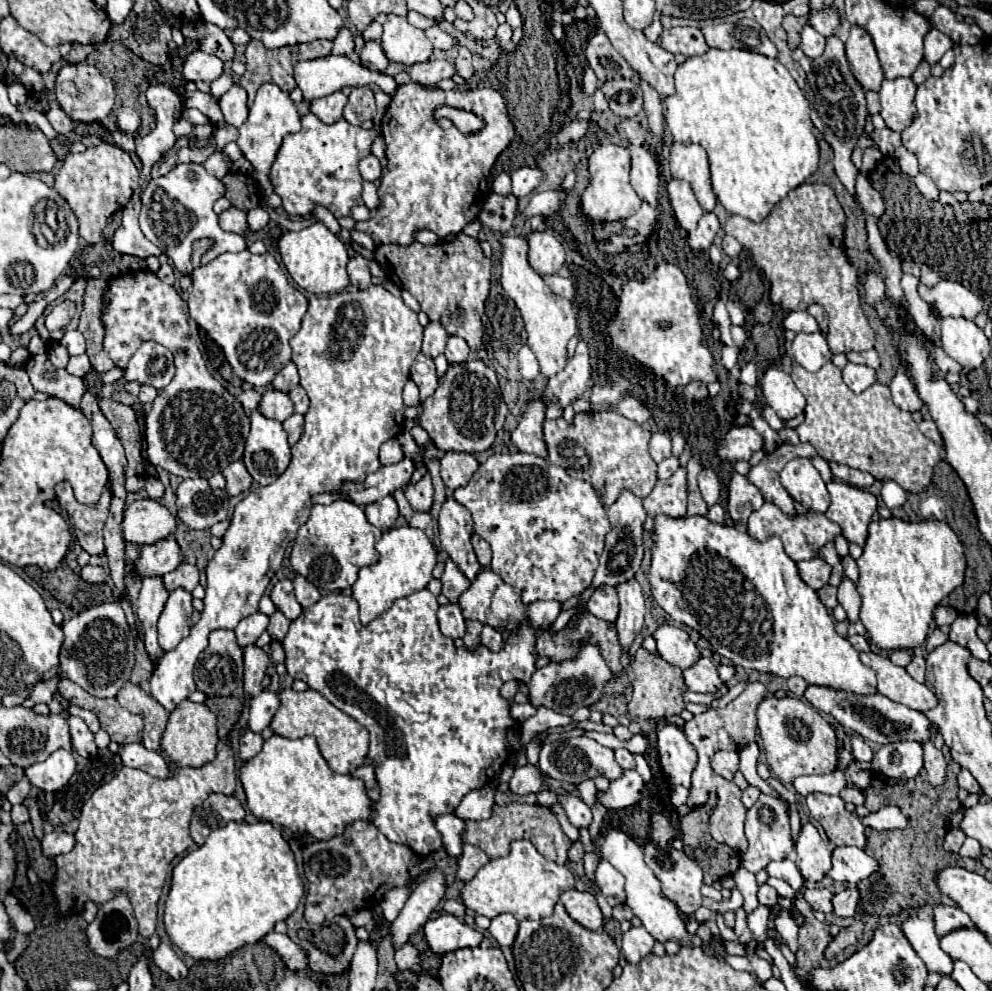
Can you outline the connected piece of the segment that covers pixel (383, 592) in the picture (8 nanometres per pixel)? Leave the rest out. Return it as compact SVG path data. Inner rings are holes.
M404 525L404 527L392 527L382 533L380 541L376 543L376 551L380 555L376 565L364 567L358 573L356 585L352 585L352 597L360 605L360 621L368 625L372 619L376 619L380 613L392 607L396 599L402 599L414 591L424 589L432 579L432 569L436 567L436 549L426 537L422 529Z

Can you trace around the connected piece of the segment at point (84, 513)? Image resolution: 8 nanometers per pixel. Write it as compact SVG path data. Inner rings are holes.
M68 483L56 485L56 499L58 499L60 507L68 513L70 525L74 527L74 533L76 533L82 549L88 551L90 555L102 555L104 553L102 529L104 529L104 523L108 517L110 485L106 485L100 505L80 505L74 499L72 487Z

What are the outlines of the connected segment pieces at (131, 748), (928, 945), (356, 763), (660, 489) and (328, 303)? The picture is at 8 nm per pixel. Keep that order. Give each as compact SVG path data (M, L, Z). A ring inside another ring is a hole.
M142 743L124 745L120 749L120 757L122 757L122 763L126 767L146 771L146 773L150 773L154 777L170 777L172 775L172 771L168 769L166 759L160 753L146 749Z
M910 915L902 923L902 931L910 941L912 949L918 953L918 957L926 963L930 971L942 975L952 973L952 959L940 949L938 935L934 933L934 921L930 917L922 919L918 915Z
M284 689L280 691L280 709L276 711L270 727L274 733L288 737L288 739L300 739L306 735L316 737L318 747L326 763L334 773L350 775L354 769L364 765L366 755L368 755L368 743L370 743L370 733L364 725L354 721L350 715L334 707L326 697L320 693L308 689L308 691L294 691L294 689Z
M680 467L670 479L658 481L654 491L644 499L644 509L646 509L644 529L652 531L654 517L660 513L670 517L686 515L686 501L688 501L686 469Z
M370 285L364 291L340 291L326 297L308 295L308 301L310 305L302 327L290 341L292 363L298 367L300 385L310 397L310 409L304 415L304 433L292 447L292 461L288 469L272 485L250 491L234 507L232 523L222 537L222 547L214 553L212 561L206 567L208 585L200 621L190 629L190 635L184 637L176 649L162 655L158 667L152 673L150 695L166 711L172 711L180 701L196 691L194 665L200 653L208 647L208 635L216 629L236 629L240 619L258 611L258 603L270 579L280 569L288 545L296 539L298 529L310 519L314 505L312 495L336 493L342 489L342 483L364 481L370 473L378 471L380 445L396 437L404 427L402 423L406 405L402 401L402 389L410 379L410 367L422 347L424 329L418 323L418 315L406 307L400 297L394 297L382 285Z

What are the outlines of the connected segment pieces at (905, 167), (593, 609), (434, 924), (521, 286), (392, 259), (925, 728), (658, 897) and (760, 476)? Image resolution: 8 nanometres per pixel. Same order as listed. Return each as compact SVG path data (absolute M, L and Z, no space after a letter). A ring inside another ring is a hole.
M900 147L900 149L896 149L894 157L898 159L900 169L902 169L906 175L910 175L910 177L916 177L916 175L918 175L918 161L916 161L916 157L914 157L912 153L908 153L904 147Z
M596 589L588 601L588 611L602 621L614 623L620 611L616 589Z
M442 913L424 925L424 937L434 953L450 953L462 947L476 947L482 943L482 931L466 925L450 913Z
M504 235L502 237L502 277L500 283L506 291L506 295L516 303L520 309L520 315L526 325L528 333L528 347L538 357L540 369L546 377L556 375L566 365L566 345L568 341L578 335L578 325L574 309L568 299L554 295L548 285L542 281L542 277L532 269L528 261L528 243L522 237Z
M458 233L454 241L442 241L434 247L420 243L408 247L380 245L376 247L376 261L396 287L408 289L418 299L422 311L426 311L432 321L444 323L450 335L464 337L470 349L482 347L482 315L484 301L490 293L492 261L482 253L478 239Z
M810 685L804 693L804 697L822 713L828 713L836 719L840 719L840 725L846 729L852 729L860 733L864 739L870 739L874 743L896 743L896 741L926 741L932 733L936 733L936 725L924 717L920 711L914 711L910 707L904 707L900 703L890 701L884 695L856 695L852 691L844 689L832 689L832 687L820 687L820 685ZM934 727L934 731L930 731Z
M608 829L604 833L604 843L602 843L602 859L606 859L614 869L618 869L624 877L626 877L626 905L632 909L632 913L642 921L644 929L660 943L664 943L666 939L676 939L682 945L700 945L700 937L698 935L690 935L686 931L684 919L680 917L680 911L676 909L676 905L666 899L660 891L660 881L654 875L654 871L644 863L642 859L642 847L632 841L630 835L626 835L624 831L618 829Z
M786 445L778 447L774 453L766 453L764 459L750 469L748 479L750 479L750 483L754 483L754 485L762 491L762 495L764 495L766 501L772 501L774 505L778 505L784 513L794 515L794 513L796 513L796 511L794 511L794 501L792 501L792 497L784 491L784 487L780 485L778 473L780 473L780 469L782 469L792 457L806 457L806 455L808 455L808 457L814 457L816 451L814 451L812 445L808 445L808 447L806 447L806 445L790 447L792 451L790 451L790 449L782 451L784 447L786 447Z

